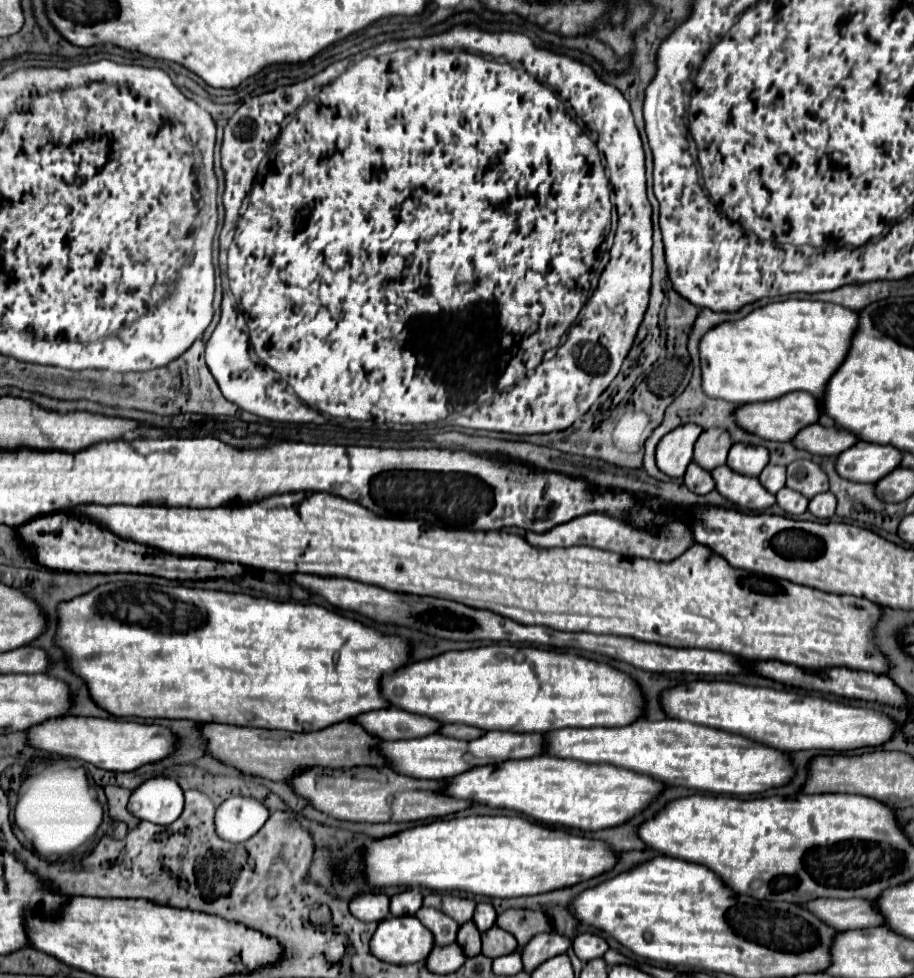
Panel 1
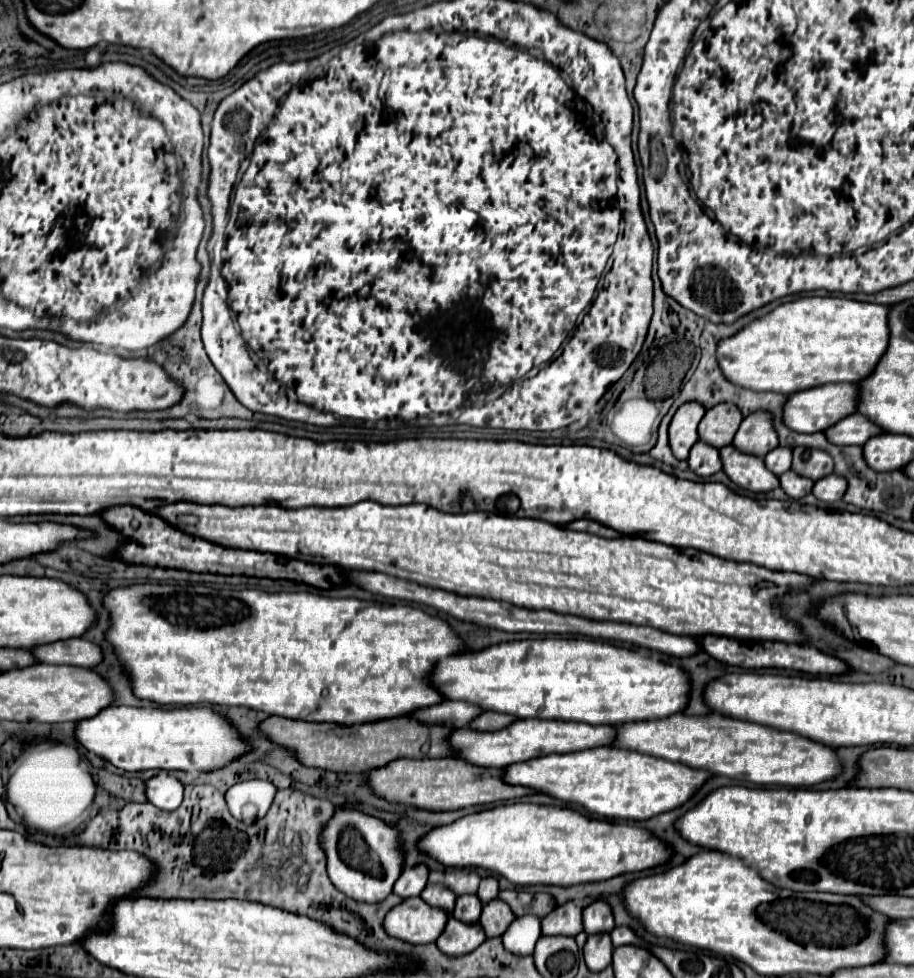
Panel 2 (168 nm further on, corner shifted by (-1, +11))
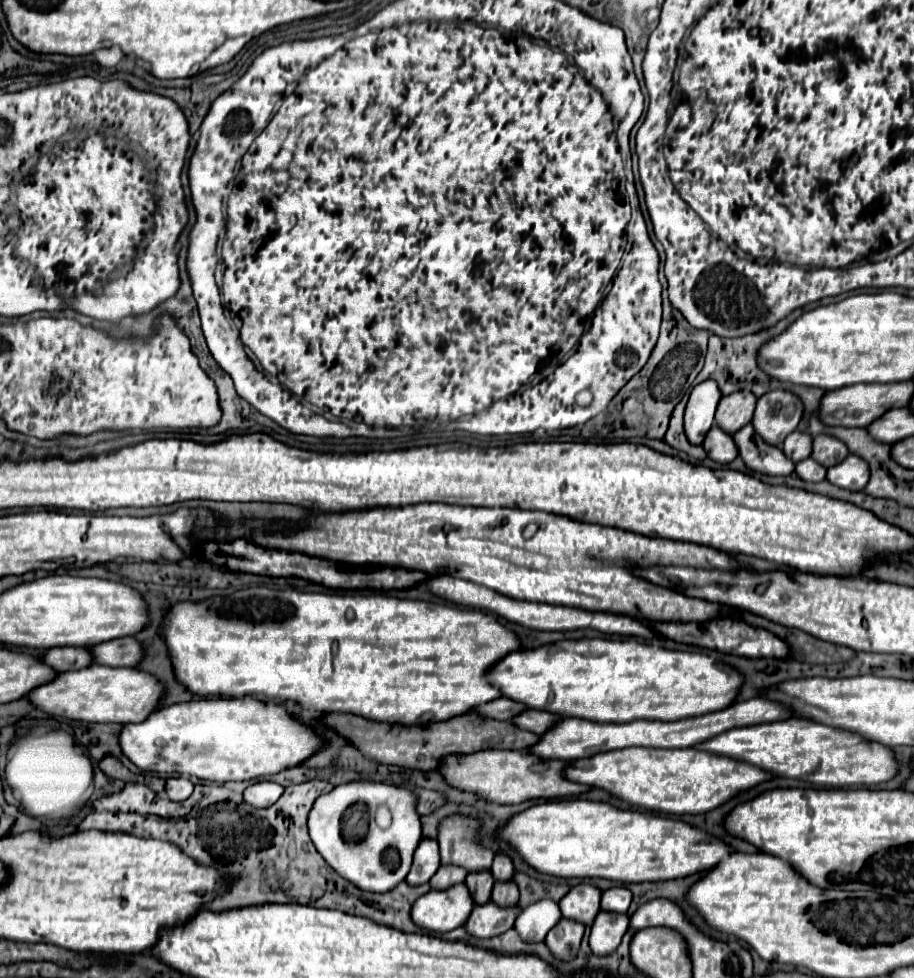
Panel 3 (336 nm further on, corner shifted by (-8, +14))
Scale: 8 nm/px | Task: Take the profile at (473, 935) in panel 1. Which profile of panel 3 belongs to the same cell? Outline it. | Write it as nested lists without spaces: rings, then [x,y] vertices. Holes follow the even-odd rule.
[[[482,870],[478,874],[468,874],[466,884],[468,884],[470,894],[476,900],[476,904],[484,904],[490,900],[490,892],[494,886],[494,878],[492,878],[490,870]]]

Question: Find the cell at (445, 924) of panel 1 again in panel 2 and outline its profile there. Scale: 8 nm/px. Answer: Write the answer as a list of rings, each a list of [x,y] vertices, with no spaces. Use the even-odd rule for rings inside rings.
[[[427,885],[421,893],[421,899],[437,909],[443,909],[449,917],[453,915],[453,905],[455,905],[455,895],[443,887],[443,885]]]

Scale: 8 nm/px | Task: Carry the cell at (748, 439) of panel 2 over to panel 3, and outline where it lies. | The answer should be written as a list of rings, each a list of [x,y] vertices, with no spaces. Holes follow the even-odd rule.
[[[772,390],[758,398],[752,424],[768,444],[780,448],[784,438],[796,430],[802,412],[804,404],[796,394],[786,390]]]

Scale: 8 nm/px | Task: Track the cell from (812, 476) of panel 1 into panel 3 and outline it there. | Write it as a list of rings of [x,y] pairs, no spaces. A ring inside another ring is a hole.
[[[818,434],[814,438],[812,458],[816,462],[820,462],[822,466],[830,468],[830,466],[842,462],[846,456],[848,456],[848,446],[844,446],[844,442],[840,442],[838,438],[832,438],[826,434]]]

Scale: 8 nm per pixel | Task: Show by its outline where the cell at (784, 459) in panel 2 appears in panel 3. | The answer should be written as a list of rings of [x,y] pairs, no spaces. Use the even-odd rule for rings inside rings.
[[[792,432],[788,434],[788,438],[784,440],[784,446],[782,446],[784,454],[794,460],[794,462],[800,462],[804,458],[810,456],[812,452],[812,436],[806,434],[806,432]]]

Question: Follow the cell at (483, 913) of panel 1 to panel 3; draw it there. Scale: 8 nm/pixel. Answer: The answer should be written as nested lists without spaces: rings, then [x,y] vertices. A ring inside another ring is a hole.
[[[498,852],[494,856],[494,864],[492,864],[492,876],[496,880],[510,880],[512,874],[514,874],[514,864],[512,864],[512,858],[504,852]]]

